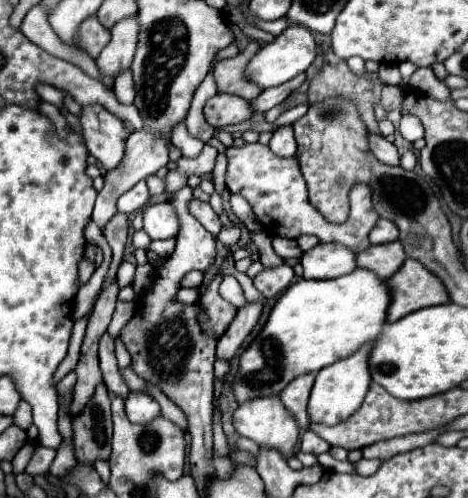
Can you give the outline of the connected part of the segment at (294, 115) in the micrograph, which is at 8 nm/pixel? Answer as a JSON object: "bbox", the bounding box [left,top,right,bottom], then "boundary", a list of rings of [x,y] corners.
{"bbox":[274,104,308,129],"boundary":[[[299,104],[293,108],[286,110],[282,115],[280,115],[277,120],[274,122],[275,129],[282,126],[292,124],[308,111],[308,104]]]}

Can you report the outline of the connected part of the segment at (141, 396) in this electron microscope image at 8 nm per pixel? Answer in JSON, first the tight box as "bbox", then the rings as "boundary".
{"bbox":[126,392,160,424],"boundary":[[[130,392],[126,398],[126,416],[134,424],[148,424],[160,414],[160,404],[146,392]]]}

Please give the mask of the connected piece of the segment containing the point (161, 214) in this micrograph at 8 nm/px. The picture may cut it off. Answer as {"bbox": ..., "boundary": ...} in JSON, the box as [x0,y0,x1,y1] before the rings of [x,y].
{"bbox":[142,202,180,240],"boundary":[[[168,202],[144,206],[142,214],[144,214],[144,232],[152,240],[172,238],[180,230],[178,220],[176,220],[176,212],[174,212],[174,208]]]}

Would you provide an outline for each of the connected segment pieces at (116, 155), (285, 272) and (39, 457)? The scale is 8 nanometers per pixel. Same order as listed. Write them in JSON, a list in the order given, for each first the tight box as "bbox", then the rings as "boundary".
[{"bbox":[82,104,130,172],"boundary":[[[98,104],[82,108],[82,128],[88,152],[100,162],[100,166],[110,172],[122,162],[124,146],[130,136],[124,122],[110,114]]]},{"bbox":[254,264,294,298],"boundary":[[[288,264],[278,266],[278,268],[266,268],[264,272],[260,272],[254,278],[254,286],[266,296],[266,298],[274,298],[278,294],[282,294],[290,282],[294,278],[294,272]]]},{"bbox":[26,446,56,476],"boundary":[[[38,446],[36,454],[32,456],[32,460],[30,460],[28,468],[26,468],[26,472],[32,474],[32,476],[36,476],[36,474],[46,476],[48,470],[50,470],[50,464],[52,464],[52,460],[54,460],[54,454],[56,454],[56,450],[52,450],[52,448],[44,448],[44,446]]]}]

